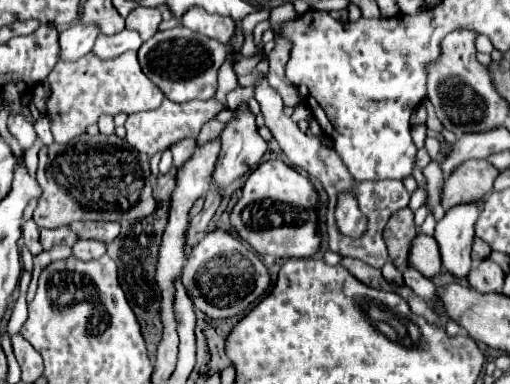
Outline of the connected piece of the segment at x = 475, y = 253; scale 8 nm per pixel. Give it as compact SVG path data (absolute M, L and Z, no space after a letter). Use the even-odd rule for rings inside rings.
M474 239L474 247L472 247L472 259L474 261L482 261L482 259L486 259L488 255L492 253L492 249L490 249L490 245L488 243L482 243L482 239Z

